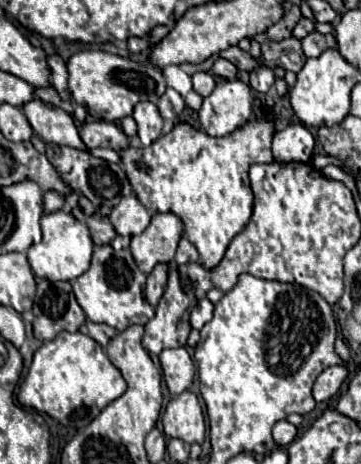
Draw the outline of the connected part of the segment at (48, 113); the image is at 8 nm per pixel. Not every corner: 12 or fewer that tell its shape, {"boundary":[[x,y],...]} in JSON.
{"boundary":[[33,99],[23,113],[33,131],[55,145],[89,151],[75,119]]}

